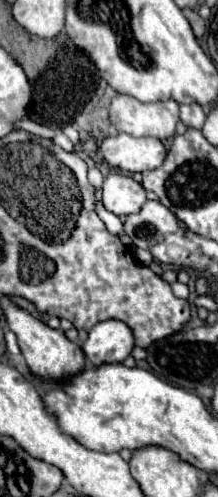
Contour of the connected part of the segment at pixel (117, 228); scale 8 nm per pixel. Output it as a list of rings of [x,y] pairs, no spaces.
[[[101,201],[95,203],[95,211],[97,211],[97,215],[101,217],[101,221],[107,225],[107,229],[109,229],[113,235],[121,235],[121,233],[123,233],[123,223],[119,221],[119,217],[113,215],[113,213],[109,213],[109,211],[103,207]]]

